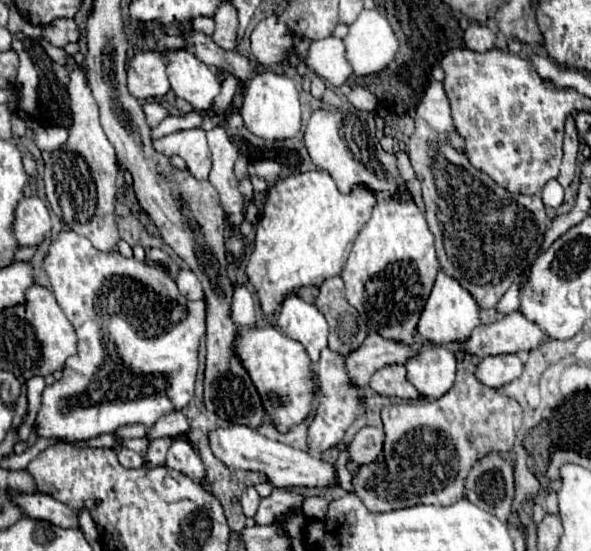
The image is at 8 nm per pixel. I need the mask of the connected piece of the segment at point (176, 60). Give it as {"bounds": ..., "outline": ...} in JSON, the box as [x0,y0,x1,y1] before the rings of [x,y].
{"bounds":[169,48,221,110],"outline":[[[183,48],[171,52],[169,58],[169,82],[175,96],[187,100],[195,110],[209,108],[221,92],[217,74]]]}

